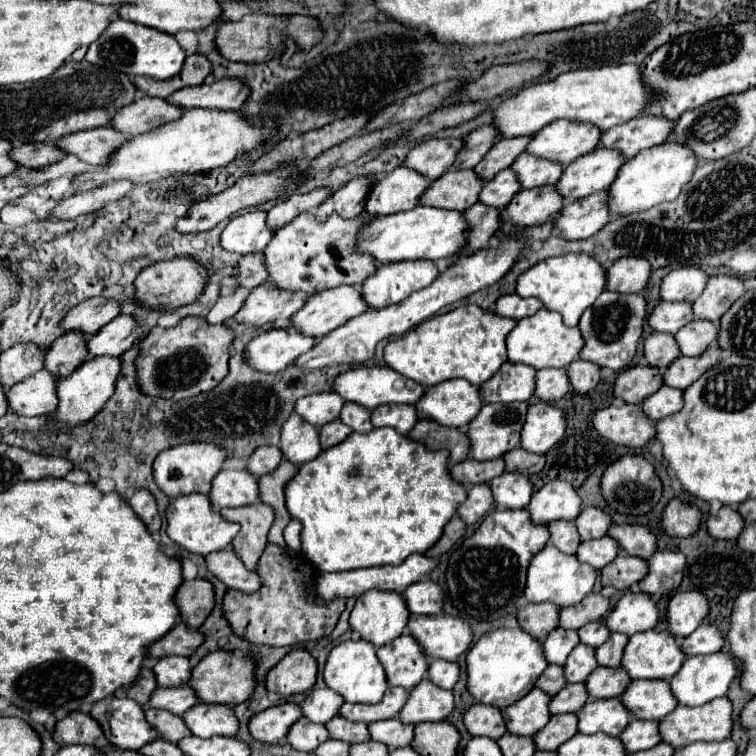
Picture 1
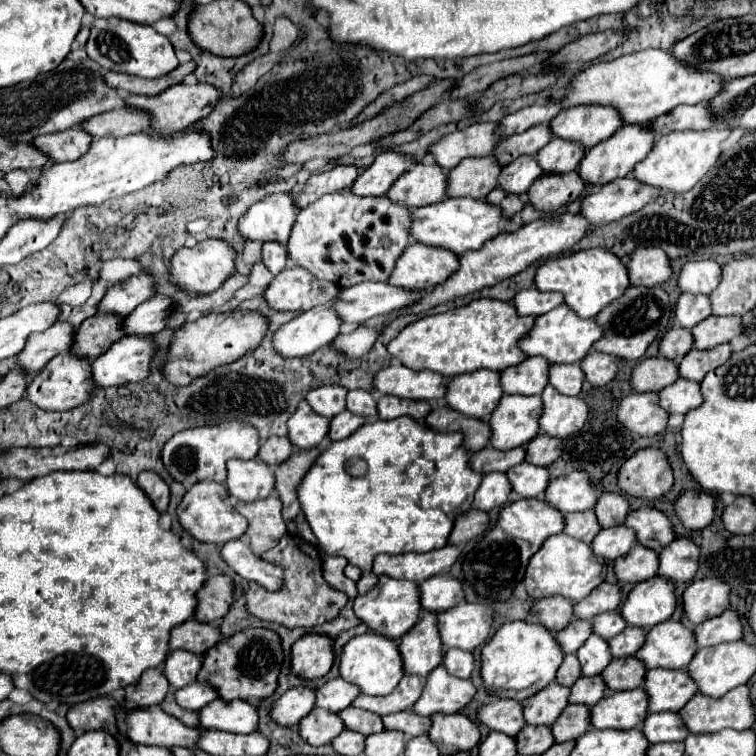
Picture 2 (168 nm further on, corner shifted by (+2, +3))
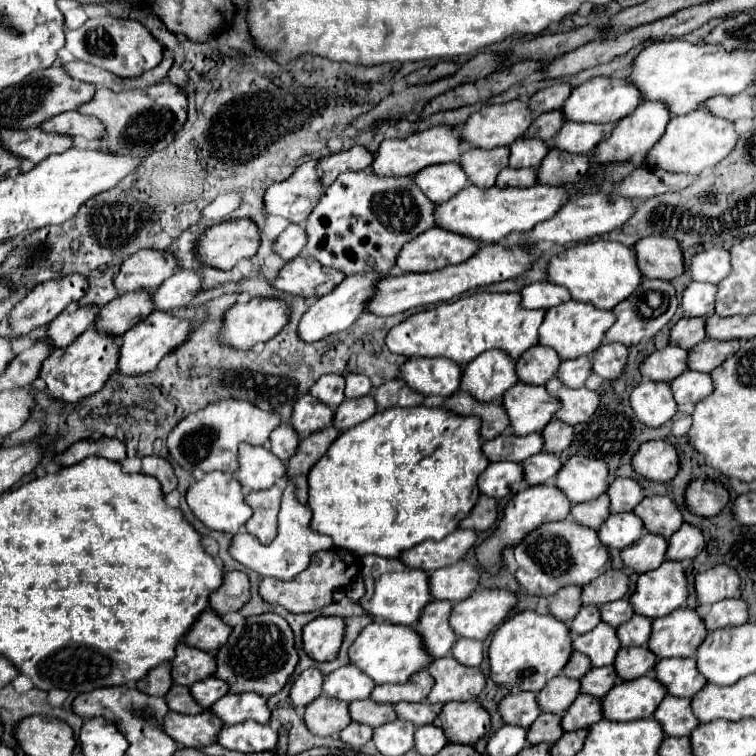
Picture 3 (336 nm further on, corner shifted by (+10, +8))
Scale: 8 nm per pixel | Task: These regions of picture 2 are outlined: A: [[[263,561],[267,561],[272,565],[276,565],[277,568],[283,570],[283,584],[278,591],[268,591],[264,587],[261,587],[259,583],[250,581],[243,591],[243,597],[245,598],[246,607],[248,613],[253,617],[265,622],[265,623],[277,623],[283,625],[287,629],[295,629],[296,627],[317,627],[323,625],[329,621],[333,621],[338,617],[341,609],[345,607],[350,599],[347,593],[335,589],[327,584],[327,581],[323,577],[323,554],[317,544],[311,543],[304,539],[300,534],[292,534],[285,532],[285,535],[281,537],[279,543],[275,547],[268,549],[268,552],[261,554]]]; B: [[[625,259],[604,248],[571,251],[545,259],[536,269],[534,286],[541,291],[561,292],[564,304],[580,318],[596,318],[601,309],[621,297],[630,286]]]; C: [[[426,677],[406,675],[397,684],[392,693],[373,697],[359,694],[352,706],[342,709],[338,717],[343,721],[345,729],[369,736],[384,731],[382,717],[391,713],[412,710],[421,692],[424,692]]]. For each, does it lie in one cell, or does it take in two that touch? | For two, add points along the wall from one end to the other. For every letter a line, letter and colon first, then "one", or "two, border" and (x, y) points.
A: one
B: one
C: two, border (352, 706), (374, 712), (381, 717)

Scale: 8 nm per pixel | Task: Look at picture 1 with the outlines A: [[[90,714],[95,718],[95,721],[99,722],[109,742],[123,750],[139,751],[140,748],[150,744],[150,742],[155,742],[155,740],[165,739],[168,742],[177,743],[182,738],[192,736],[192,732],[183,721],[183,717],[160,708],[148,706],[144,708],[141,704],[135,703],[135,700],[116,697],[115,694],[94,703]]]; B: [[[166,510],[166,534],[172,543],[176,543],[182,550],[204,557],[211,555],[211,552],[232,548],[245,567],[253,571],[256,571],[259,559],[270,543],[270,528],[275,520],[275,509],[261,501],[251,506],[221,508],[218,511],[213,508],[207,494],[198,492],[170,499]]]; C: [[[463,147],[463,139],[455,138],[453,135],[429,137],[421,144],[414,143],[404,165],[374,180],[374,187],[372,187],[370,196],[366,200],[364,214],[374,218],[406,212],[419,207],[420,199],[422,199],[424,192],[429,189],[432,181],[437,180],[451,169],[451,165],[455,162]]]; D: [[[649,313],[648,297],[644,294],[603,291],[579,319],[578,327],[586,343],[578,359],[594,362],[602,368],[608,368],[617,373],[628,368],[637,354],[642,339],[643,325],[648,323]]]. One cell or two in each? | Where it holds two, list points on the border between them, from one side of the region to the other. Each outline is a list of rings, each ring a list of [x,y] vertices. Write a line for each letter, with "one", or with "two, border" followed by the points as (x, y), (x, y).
A: two, border (145, 708), (144, 716), (162, 738)
B: two, border (220, 511), (220, 514), (225, 519), (234, 521), (240, 526), (231, 540), (231, 547)
C: two, border (404, 165), (416, 169), (431, 181)
D: one

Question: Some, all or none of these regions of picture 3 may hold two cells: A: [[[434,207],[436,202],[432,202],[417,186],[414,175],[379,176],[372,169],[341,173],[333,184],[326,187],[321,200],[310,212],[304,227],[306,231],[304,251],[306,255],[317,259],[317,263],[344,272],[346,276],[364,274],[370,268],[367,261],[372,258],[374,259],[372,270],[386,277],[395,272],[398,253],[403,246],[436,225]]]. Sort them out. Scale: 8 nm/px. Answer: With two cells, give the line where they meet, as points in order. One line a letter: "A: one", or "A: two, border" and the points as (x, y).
A: one

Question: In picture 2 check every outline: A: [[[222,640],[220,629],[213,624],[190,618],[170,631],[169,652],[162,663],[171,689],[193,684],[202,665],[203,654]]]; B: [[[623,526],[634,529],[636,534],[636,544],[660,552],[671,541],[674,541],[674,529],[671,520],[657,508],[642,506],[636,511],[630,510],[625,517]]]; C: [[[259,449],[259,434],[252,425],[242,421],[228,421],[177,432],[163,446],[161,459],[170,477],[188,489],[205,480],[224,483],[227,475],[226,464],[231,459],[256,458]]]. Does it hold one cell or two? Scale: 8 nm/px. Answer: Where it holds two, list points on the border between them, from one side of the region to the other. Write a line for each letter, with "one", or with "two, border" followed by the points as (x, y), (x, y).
A: two, border (169, 652), (182, 648), (201, 656)
B: one
C: one

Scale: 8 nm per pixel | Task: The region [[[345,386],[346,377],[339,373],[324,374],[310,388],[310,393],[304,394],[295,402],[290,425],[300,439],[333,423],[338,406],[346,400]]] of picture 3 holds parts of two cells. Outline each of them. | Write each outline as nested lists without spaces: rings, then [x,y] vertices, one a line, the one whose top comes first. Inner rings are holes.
[[[339,373],[324,374],[310,388],[310,394],[337,411],[338,406],[346,400],[344,395],[345,386],[346,377]]]
[[[307,393],[295,402],[290,416],[290,425],[297,431],[300,439],[306,438],[333,423],[335,410]]]

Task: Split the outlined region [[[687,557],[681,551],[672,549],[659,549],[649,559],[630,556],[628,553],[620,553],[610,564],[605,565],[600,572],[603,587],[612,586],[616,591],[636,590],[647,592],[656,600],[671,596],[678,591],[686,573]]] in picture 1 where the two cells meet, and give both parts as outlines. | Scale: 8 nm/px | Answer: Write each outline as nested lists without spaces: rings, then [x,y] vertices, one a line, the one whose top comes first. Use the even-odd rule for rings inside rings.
[[[659,549],[648,559],[648,573],[636,586],[656,600],[671,596],[678,591],[686,573],[687,557],[681,551]]]
[[[622,552],[599,571],[602,586],[612,586],[620,592],[633,590],[647,576],[648,568],[648,559]]]

